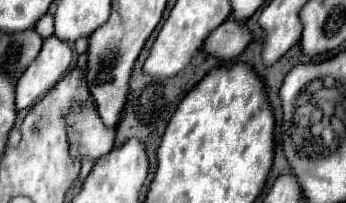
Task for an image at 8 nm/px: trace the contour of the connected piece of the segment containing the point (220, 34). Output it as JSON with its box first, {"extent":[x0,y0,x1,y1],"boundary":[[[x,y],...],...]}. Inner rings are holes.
{"extent":[205,18,253,60],"boundary":[[[227,18],[227,22],[223,22],[217,30],[209,34],[205,42],[205,52],[223,60],[231,60],[231,58],[237,58],[247,48],[251,38],[253,34],[245,26],[245,22]]]}

